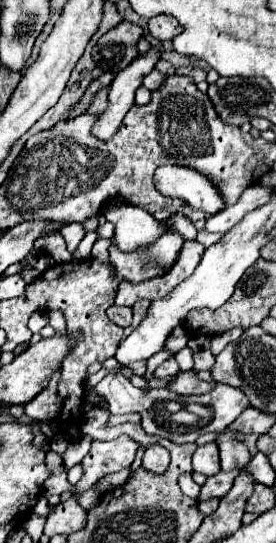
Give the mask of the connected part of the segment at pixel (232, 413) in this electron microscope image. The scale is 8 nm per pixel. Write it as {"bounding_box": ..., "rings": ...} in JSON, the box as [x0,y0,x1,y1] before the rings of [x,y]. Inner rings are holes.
{"bounding_box":[174,385,248,441],"rings":[[[216,385],[210,393],[206,395],[194,395],[194,397],[180,397],[184,403],[200,403],[212,409],[212,421],[202,427],[196,433],[186,433],[186,435],[174,435],[174,441],[196,441],[200,433],[222,433],[230,423],[236,421],[236,417],[248,407],[246,395],[240,389],[234,389],[230,385]]]}

